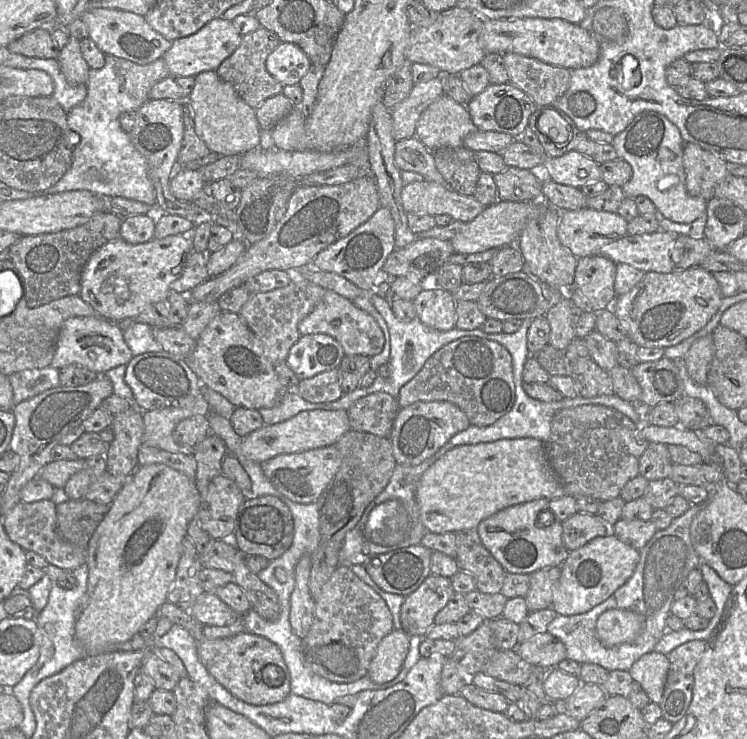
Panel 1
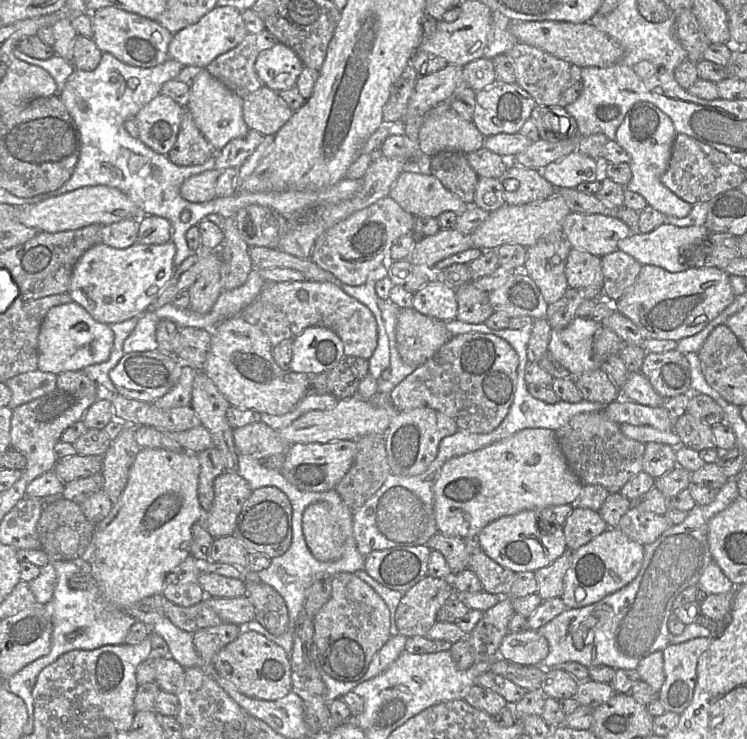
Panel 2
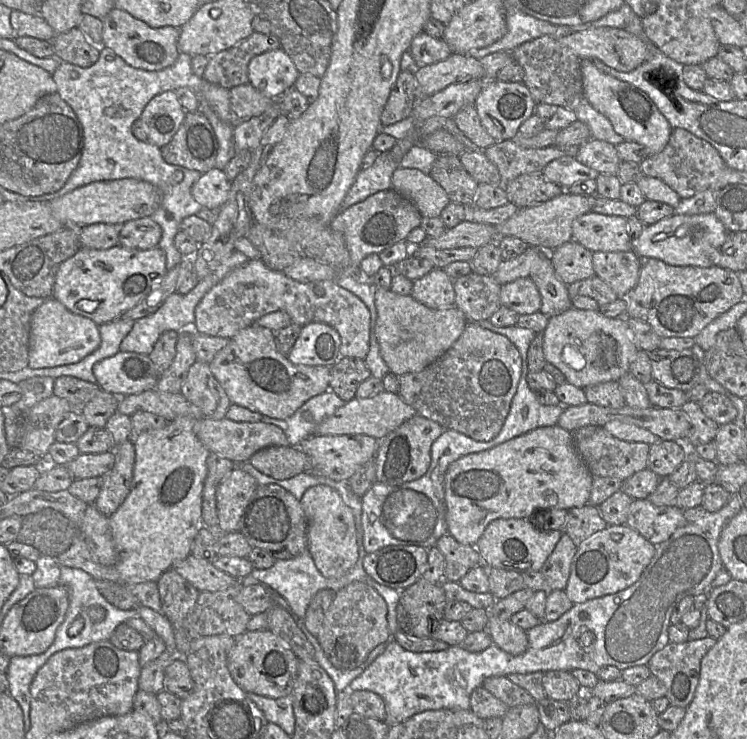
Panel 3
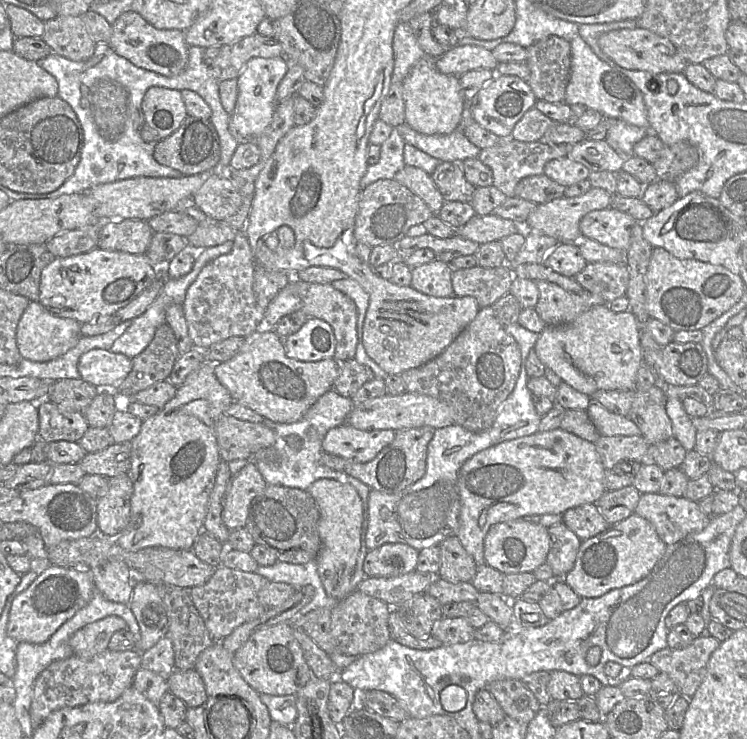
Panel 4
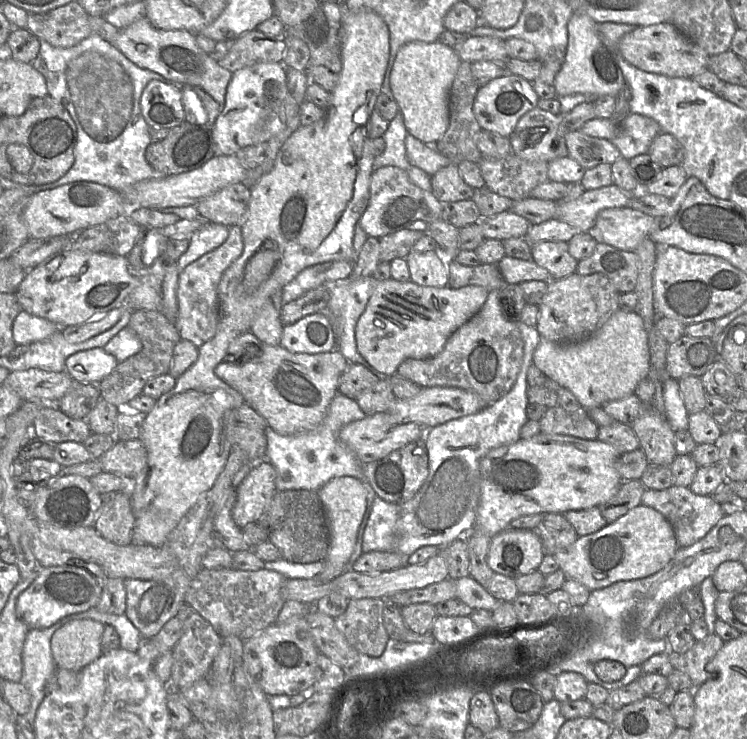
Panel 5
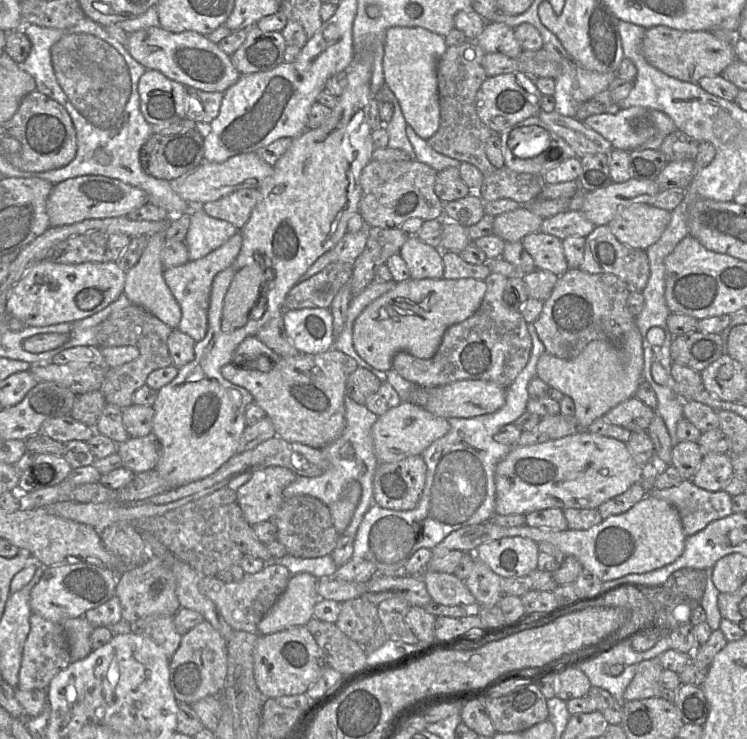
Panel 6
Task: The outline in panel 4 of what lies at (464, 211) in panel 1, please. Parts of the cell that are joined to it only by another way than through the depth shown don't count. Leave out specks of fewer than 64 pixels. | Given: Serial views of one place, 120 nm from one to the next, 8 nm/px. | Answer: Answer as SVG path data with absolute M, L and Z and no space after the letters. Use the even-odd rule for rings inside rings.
M405 165L394 179L420 197L434 215L438 215L445 201L435 186L431 175L421 168Z

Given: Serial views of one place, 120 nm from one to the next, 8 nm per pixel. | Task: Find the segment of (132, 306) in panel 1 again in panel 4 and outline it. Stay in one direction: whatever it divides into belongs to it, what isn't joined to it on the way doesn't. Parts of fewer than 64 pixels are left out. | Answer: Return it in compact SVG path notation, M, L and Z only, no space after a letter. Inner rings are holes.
M94 248L86 253L55 258L41 272L38 302L53 315L71 318L80 324L93 322L129 304L160 277L161 270L151 263L146 253Z

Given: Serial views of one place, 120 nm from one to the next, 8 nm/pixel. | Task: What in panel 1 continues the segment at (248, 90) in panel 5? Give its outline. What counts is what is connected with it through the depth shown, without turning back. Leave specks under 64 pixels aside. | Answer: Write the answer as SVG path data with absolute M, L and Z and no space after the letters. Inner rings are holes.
M280 42L265 63L270 75L284 86L299 84L311 65L305 52L290 42Z

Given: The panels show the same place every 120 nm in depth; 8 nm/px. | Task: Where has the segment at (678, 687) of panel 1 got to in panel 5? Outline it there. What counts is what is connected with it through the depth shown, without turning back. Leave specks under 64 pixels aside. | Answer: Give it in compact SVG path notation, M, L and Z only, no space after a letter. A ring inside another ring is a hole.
M709 634L705 639L696 641L695 645L683 654L669 650L667 653L673 668L686 673L695 689L707 680L706 666L724 643L717 634Z

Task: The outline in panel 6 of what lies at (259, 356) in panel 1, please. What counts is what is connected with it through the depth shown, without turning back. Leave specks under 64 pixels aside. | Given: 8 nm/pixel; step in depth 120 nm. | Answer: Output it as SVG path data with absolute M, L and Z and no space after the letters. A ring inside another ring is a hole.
M332 348L329 351L318 354L299 354L293 357L279 357L275 360L265 360L266 355L257 362L263 361L266 367L271 364L268 372L256 370L249 365L234 365L228 363L221 368L222 376L229 382L246 389L253 397L253 402L262 408L266 416L271 420L276 436L287 442L299 443L312 448L323 448L335 441L344 431L346 380L348 376L359 368L357 362L343 352Z

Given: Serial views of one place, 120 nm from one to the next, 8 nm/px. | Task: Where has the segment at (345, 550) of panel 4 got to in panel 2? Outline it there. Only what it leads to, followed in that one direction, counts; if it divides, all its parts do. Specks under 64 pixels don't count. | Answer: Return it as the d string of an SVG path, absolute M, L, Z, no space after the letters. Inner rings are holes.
M312 503L305 509L302 516L302 531L315 559L330 562L341 557L344 537L326 503Z

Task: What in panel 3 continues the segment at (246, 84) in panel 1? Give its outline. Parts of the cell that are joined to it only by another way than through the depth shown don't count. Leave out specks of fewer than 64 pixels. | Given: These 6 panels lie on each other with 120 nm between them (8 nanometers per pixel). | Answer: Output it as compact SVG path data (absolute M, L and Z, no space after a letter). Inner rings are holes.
M253 31L236 45L210 56L202 77L227 89L247 84L248 64L251 58L276 48L280 48L280 41L272 33Z

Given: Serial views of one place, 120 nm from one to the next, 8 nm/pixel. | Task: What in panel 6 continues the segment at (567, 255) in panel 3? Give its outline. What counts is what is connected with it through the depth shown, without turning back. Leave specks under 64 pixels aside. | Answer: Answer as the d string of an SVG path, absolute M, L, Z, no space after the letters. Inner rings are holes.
M537 231L526 235L521 242L533 258L536 269L550 271L557 276L569 269L562 240L558 237Z

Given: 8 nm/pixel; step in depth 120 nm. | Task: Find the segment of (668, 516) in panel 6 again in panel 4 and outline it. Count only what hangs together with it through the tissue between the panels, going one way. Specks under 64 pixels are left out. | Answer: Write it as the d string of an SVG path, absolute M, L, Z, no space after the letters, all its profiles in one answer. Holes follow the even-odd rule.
M633 513L610 525L605 531L582 541L573 569L562 580L581 598L597 598L645 578L664 555L666 547L654 526Z

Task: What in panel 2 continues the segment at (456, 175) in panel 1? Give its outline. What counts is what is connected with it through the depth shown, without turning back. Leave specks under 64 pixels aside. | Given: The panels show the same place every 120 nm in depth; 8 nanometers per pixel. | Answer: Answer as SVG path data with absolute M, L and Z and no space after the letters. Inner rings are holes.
M455 151L438 152L431 156L430 171L445 188L457 195L467 205L472 205L479 176L468 163L466 155Z

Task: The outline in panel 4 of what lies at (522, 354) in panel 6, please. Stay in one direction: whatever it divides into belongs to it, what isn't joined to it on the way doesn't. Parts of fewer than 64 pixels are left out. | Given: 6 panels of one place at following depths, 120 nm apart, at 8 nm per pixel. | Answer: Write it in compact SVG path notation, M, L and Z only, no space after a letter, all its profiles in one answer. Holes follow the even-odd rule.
M487 306L480 309L475 319L439 356L420 367L403 372L400 376L405 384L405 393L439 399L449 406L454 424L470 432L481 433L493 426L499 406L514 390L520 375L521 363L521 351L517 342L497 320L492 306Z

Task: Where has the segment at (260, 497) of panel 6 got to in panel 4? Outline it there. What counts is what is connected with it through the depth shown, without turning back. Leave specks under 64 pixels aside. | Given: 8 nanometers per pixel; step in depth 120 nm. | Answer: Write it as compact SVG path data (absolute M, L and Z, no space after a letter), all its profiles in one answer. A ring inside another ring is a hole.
M248 461L240 472L233 475L222 509L222 521L229 530L245 526L252 501L266 486L254 461Z

